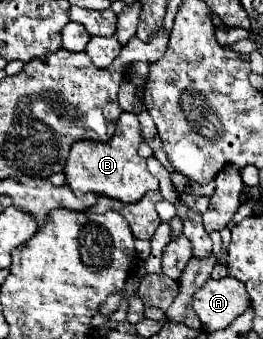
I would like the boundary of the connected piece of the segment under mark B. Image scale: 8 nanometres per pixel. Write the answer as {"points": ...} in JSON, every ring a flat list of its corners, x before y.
{"points":[[122,112,116,122,116,132,110,142,78,140,70,148,70,156,64,168,66,182,80,198,86,192,98,192,122,202,138,202,148,190,158,188,158,180,148,172,146,158,138,156,138,146,144,142,140,120,132,112]]}

